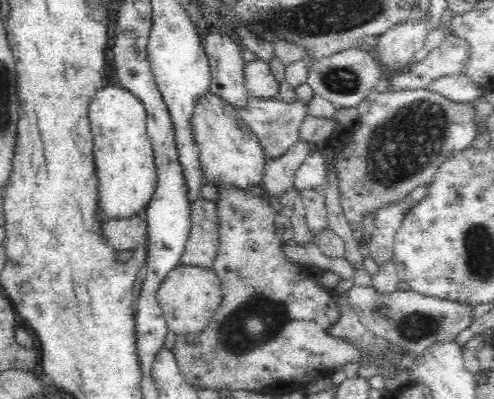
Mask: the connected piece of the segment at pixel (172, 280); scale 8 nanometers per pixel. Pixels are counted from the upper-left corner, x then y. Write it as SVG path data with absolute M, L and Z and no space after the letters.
M180 264L166 275L165 281L158 289L157 299L163 310L169 333L177 336L197 334L209 326L216 308L221 303L221 284L213 268Z

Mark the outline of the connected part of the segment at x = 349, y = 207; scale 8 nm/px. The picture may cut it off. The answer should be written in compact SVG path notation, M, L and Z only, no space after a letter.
M375 89L360 103L357 125L350 129L352 139L341 144L340 139L331 140L338 179L340 179L340 201L350 228L355 231L362 227L362 218L366 214L376 214L384 204L398 203L408 197L418 186L427 187L433 182L436 171L443 162L452 158L457 152L470 147L476 136L476 110L469 102L452 102L429 89L394 90L386 92Z

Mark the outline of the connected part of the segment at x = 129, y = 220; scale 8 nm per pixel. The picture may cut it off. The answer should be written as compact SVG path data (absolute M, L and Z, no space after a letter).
M141 214L126 217L106 217L101 226L103 237L117 252L135 249L146 239L145 217Z

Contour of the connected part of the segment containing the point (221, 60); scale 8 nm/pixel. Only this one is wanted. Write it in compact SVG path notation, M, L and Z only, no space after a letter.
M218 32L206 36L204 46L209 59L210 93L240 110L246 108L249 95L244 81L244 60L240 57L242 47L226 34Z

